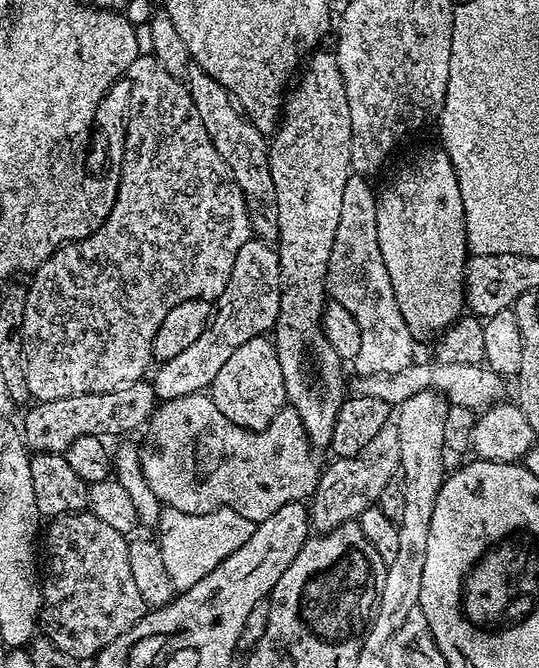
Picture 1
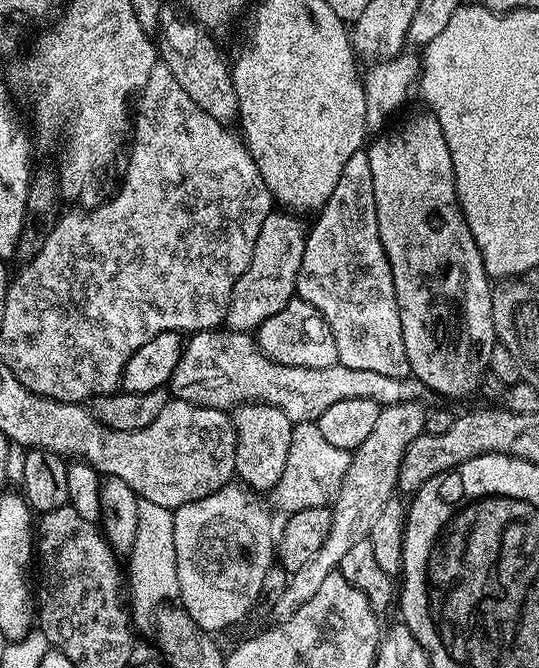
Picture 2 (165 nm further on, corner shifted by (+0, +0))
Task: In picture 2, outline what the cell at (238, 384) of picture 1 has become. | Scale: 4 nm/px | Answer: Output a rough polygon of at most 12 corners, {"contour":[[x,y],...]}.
{"contour":[[249,402],[231,413],[236,476],[271,489],[286,466],[292,420]]}

